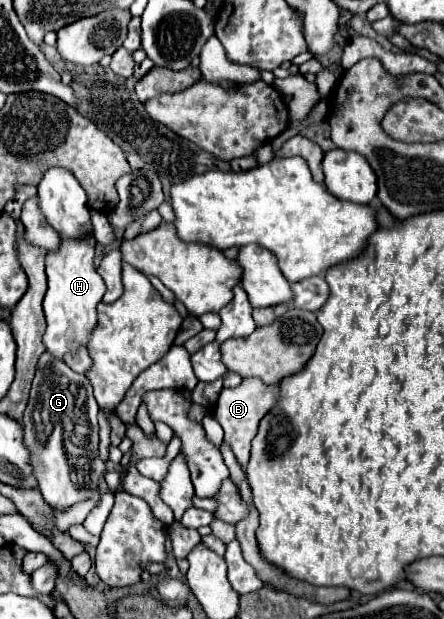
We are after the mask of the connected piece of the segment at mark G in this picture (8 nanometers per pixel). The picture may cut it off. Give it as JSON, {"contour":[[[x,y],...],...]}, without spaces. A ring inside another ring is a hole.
{"contour":[[[43,352],[33,378],[31,398],[23,412],[25,442],[33,454],[35,476],[47,504],[63,510],[79,500],[91,498],[99,490],[105,474],[105,462],[97,458],[99,446],[99,406],[91,382],[73,372],[63,360]]]}

